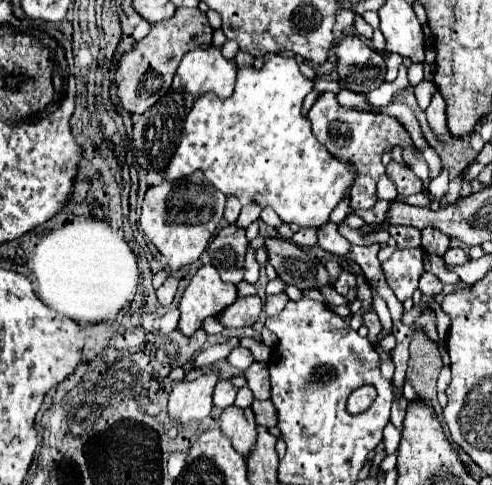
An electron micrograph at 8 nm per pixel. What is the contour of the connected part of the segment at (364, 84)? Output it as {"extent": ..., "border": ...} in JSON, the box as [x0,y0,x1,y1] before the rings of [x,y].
{"extent":[337,37,385,95],"border":[[[345,37],[337,45],[337,71],[343,89],[367,95],[385,81],[385,59],[359,37]]]}

